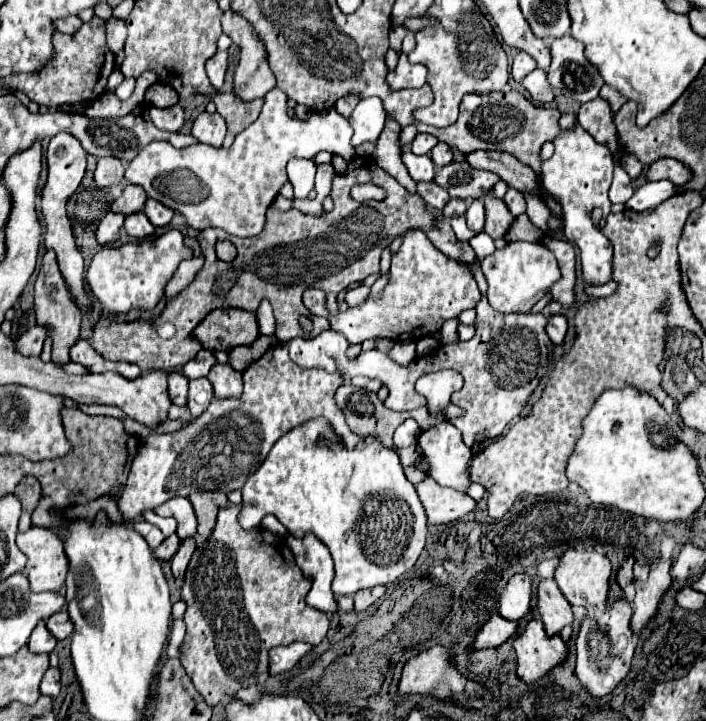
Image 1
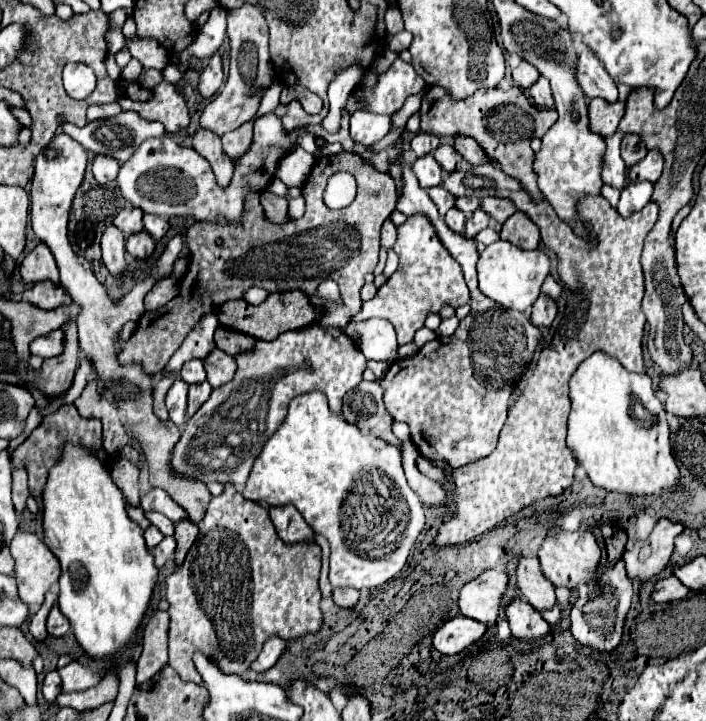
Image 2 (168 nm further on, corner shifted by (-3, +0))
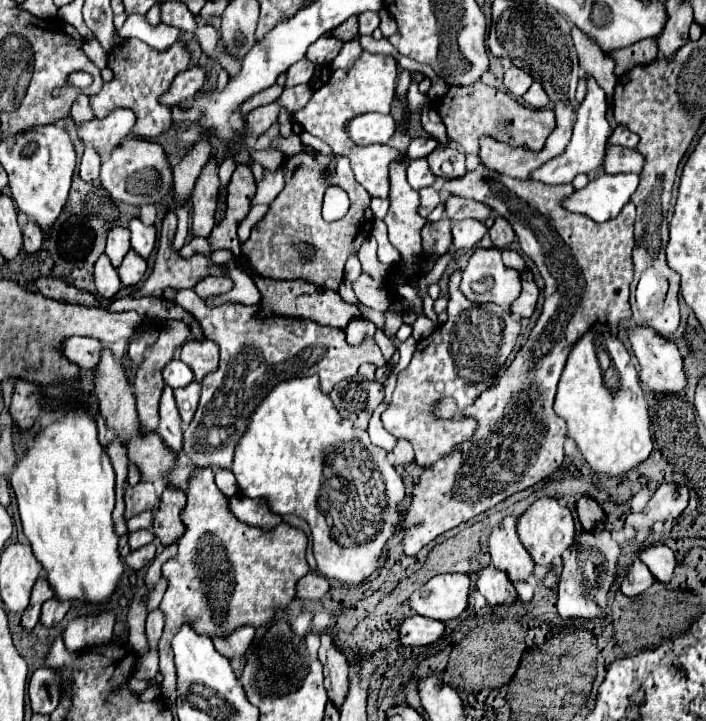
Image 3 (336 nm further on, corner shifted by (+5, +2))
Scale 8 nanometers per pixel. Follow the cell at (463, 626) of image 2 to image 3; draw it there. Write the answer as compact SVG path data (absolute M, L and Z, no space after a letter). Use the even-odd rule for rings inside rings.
M409 616L399 626L399 644L401 646L425 646L441 638L445 626L441 622L433 622L431 618Z

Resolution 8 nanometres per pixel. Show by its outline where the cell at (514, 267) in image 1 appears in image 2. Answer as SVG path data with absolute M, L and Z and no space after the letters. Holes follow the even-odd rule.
M497 240L495 244L489 244L485 252L481 252L477 272L479 288L485 296L505 308L521 310L525 316L530 317L532 306L541 294L541 286L551 272L551 262L543 250L523 250L505 240Z

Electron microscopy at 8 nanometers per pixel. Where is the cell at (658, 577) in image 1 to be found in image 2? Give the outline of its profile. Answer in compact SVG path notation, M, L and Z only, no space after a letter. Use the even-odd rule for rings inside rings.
M663 518L645 542L635 542L635 546L623 554L631 582L637 580L639 584L645 584L649 578L663 572L673 554L673 540L681 532L681 524Z

